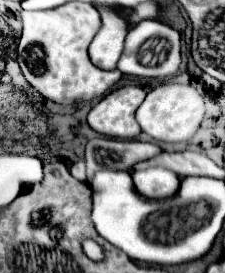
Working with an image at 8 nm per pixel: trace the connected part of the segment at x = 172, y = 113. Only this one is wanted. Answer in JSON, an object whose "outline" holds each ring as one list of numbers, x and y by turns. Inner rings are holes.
{"outline":[[160,84,152,92,148,92,146,100,136,110,136,120,140,128,150,134,158,142,188,142,204,116,204,98,198,94,194,86,184,84]]}

